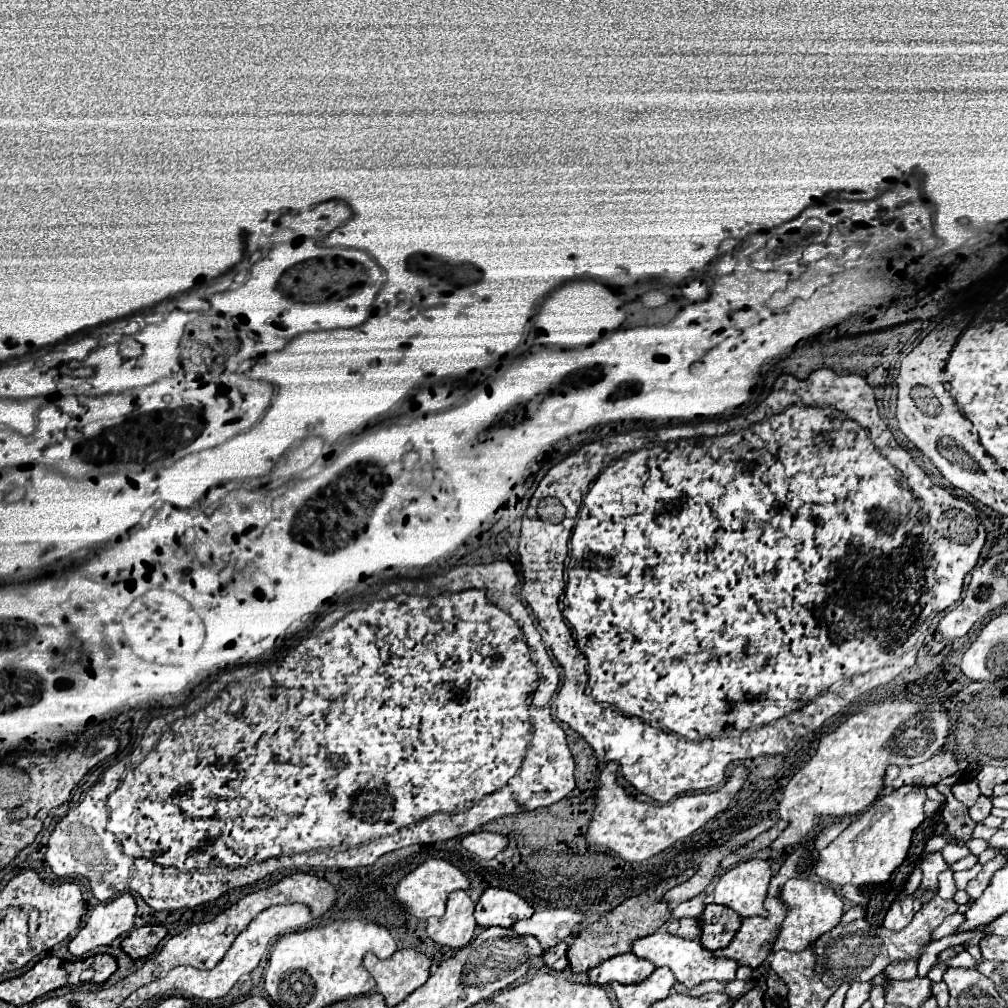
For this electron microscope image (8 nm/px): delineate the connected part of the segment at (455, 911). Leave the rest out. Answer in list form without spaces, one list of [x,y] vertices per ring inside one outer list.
[[[462,890],[452,892],[448,898],[446,914],[442,918],[430,918],[426,926],[426,934],[438,942],[440,946],[464,948],[478,926],[474,920],[474,902]]]

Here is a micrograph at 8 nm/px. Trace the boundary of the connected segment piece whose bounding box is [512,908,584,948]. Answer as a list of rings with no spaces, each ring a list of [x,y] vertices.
[[[572,908],[558,910],[538,910],[532,918],[516,922],[512,928],[518,934],[532,934],[540,940],[544,948],[552,948],[564,938],[576,932],[576,926],[584,920],[584,914]]]

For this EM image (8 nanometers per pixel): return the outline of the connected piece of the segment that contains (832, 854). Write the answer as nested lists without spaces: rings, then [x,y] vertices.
[[[902,786],[888,796],[880,796],[856,822],[820,852],[820,862],[814,866],[816,876],[836,886],[876,886],[888,882],[892,872],[906,860],[912,834],[926,818],[924,802],[926,786]]]

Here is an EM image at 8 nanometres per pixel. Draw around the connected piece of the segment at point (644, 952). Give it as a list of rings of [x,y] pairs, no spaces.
[[[660,930],[660,932],[654,932],[654,934],[646,936],[646,938],[636,940],[632,952],[638,958],[646,958],[646,960],[654,962],[656,966],[668,966],[674,972],[676,980],[680,984],[684,984],[686,988],[694,988],[694,986],[698,986],[704,980],[730,982],[730,980],[736,978],[738,964],[734,960],[730,960],[730,958],[716,958],[714,952],[706,950],[704,946],[700,946],[698,940],[686,940],[686,938],[680,938],[680,936],[672,936],[666,930]]]

